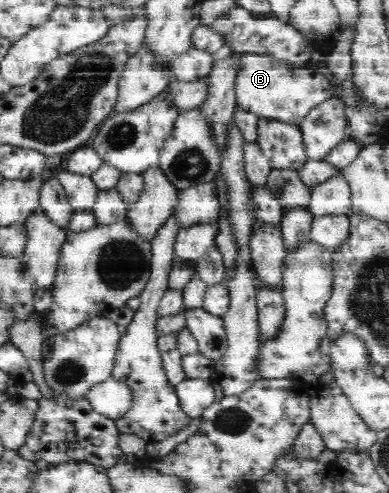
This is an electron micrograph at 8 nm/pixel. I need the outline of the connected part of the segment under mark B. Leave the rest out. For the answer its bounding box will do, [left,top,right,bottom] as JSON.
[235,54,335,127]

